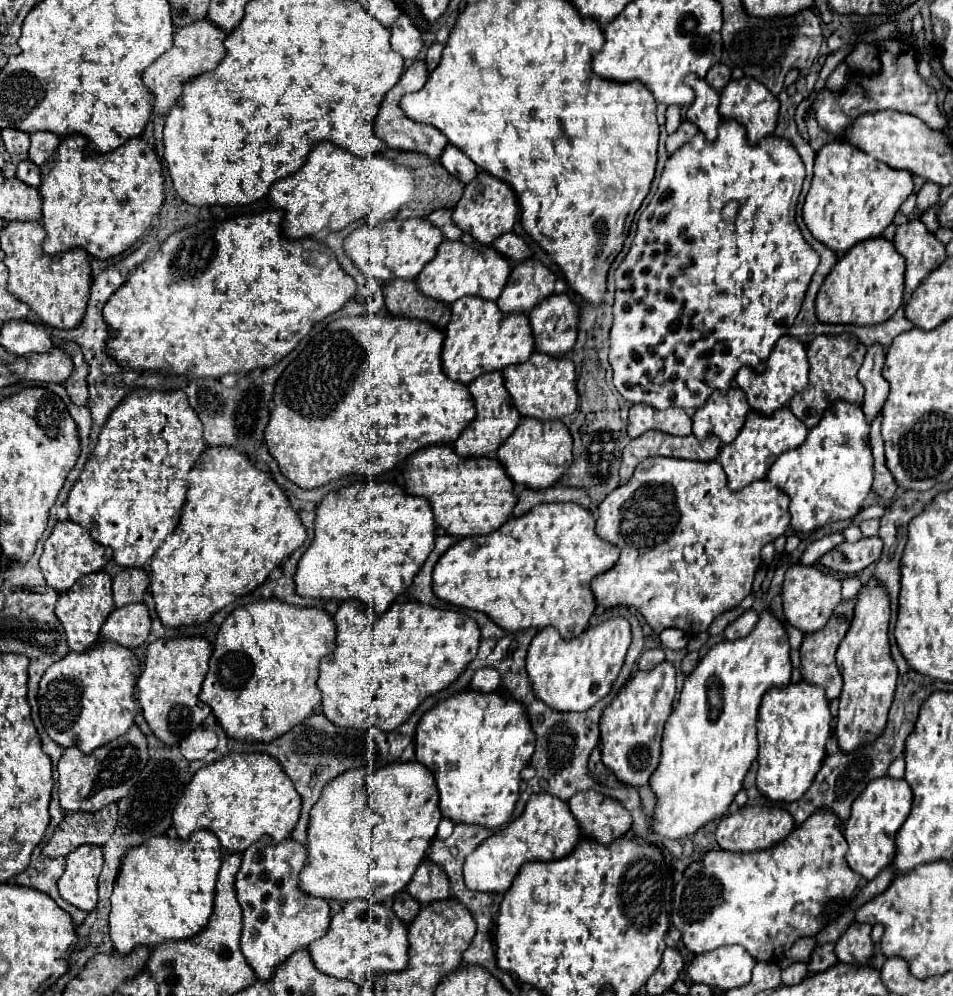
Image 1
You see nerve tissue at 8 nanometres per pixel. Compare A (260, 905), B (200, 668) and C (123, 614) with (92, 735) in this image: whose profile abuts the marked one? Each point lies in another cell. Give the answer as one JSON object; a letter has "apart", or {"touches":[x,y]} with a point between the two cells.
{"A":"apart","B":{"touches":[135,685]},"C":{"touches":[116,642]}}

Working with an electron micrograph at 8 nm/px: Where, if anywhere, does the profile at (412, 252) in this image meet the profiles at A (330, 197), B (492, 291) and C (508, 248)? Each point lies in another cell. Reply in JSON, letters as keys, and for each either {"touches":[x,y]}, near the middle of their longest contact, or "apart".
{"A":{"touches":[378,223]},"B":{"touches":[430,259]},"C":"apart"}

